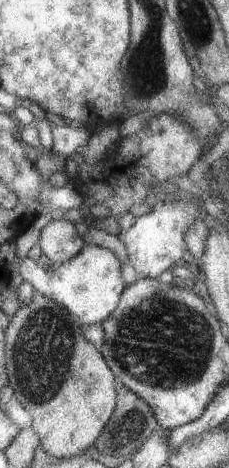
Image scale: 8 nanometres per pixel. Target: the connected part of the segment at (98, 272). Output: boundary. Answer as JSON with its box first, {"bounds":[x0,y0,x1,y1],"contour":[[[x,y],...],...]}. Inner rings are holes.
{"bounds":[19,244,127,325],"contour":[[[86,244],[83,250],[65,263],[54,265],[50,271],[40,267],[32,257],[23,257],[19,271],[27,282],[45,295],[61,302],[83,325],[101,324],[117,309],[127,285],[121,273],[121,261],[111,249]]]}

